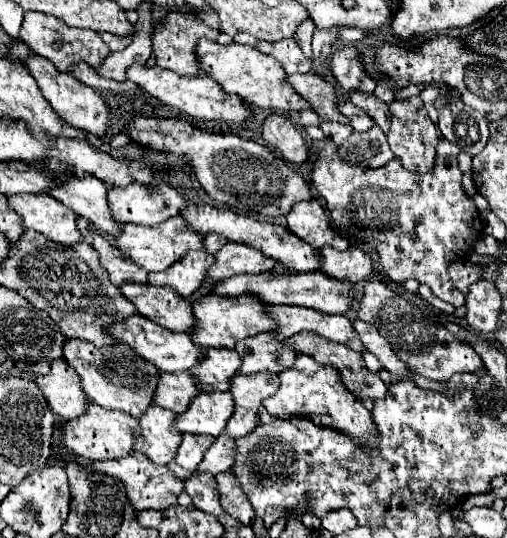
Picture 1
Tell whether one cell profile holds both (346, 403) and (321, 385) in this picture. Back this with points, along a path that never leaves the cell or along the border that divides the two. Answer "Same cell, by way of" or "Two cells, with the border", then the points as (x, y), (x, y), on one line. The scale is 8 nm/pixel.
Same cell, by way of (341, 407), (330, 399)

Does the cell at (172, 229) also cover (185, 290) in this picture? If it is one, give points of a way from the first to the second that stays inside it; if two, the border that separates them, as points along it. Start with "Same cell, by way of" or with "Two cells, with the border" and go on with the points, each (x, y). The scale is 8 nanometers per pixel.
Two cells, with the border (149, 273), (166, 270), (168, 266), (175, 264), (178, 260), (180, 260), (180, 258), (183, 258), (187, 253), (190, 253), (194, 250), (203, 249)

